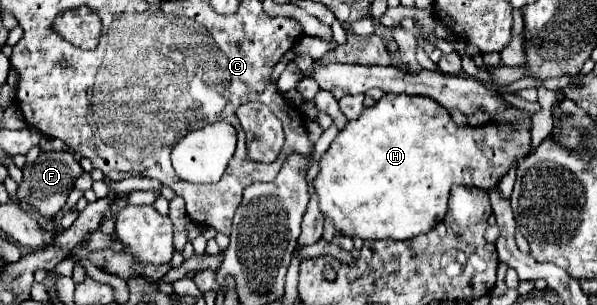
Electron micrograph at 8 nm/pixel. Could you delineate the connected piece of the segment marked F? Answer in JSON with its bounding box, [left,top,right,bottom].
[18,151,82,217]

